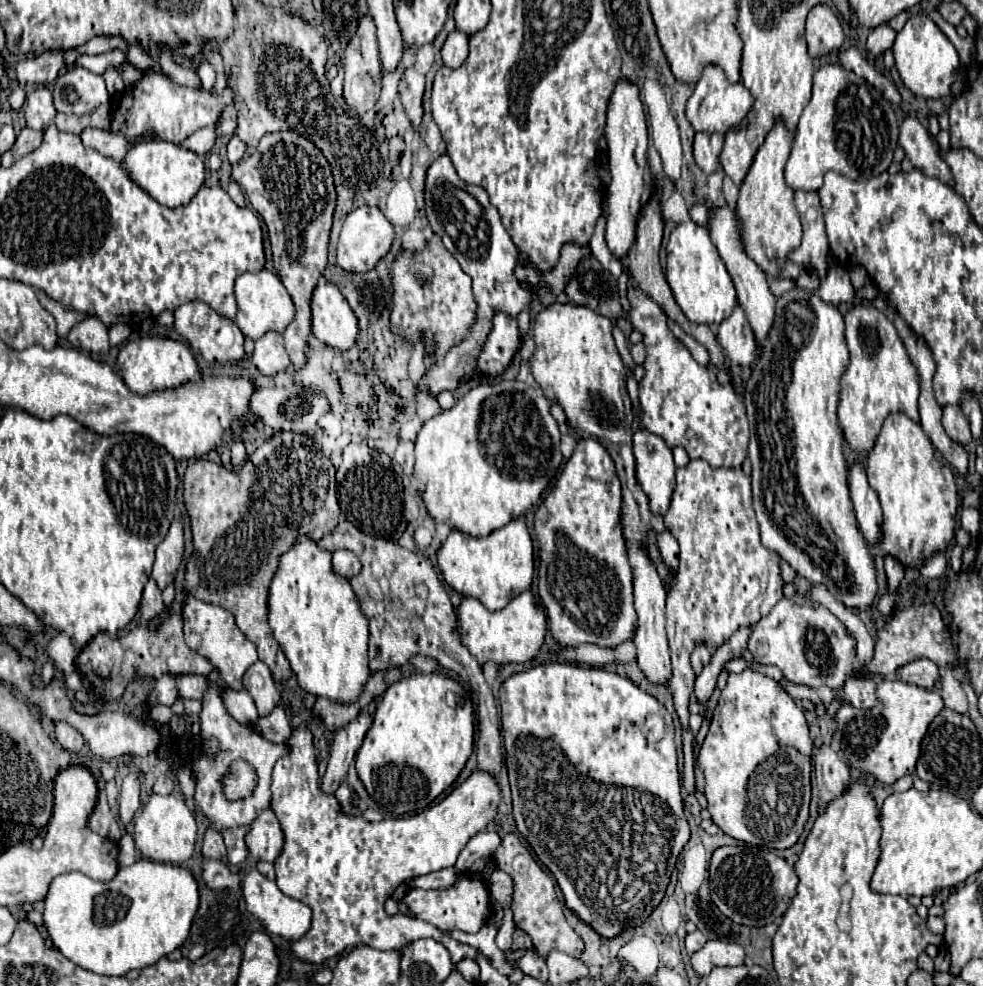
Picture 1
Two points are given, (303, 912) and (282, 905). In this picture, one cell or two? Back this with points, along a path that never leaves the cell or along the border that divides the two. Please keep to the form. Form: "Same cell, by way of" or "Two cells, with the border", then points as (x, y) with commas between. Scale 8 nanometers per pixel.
Same cell, by way of (292, 915)

